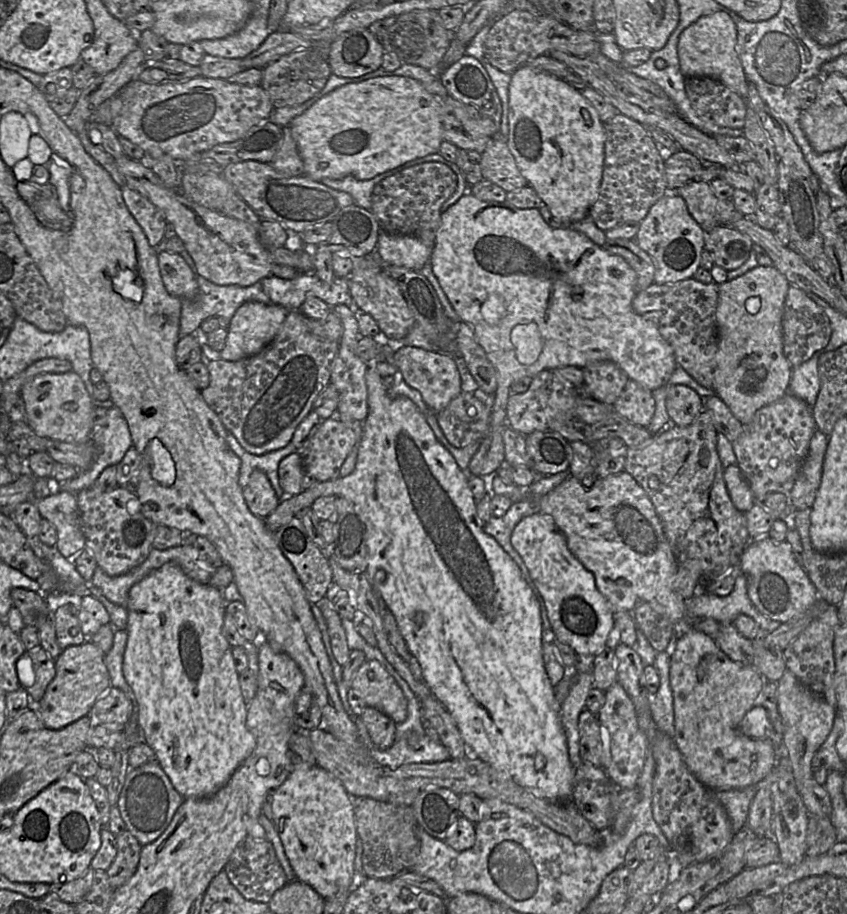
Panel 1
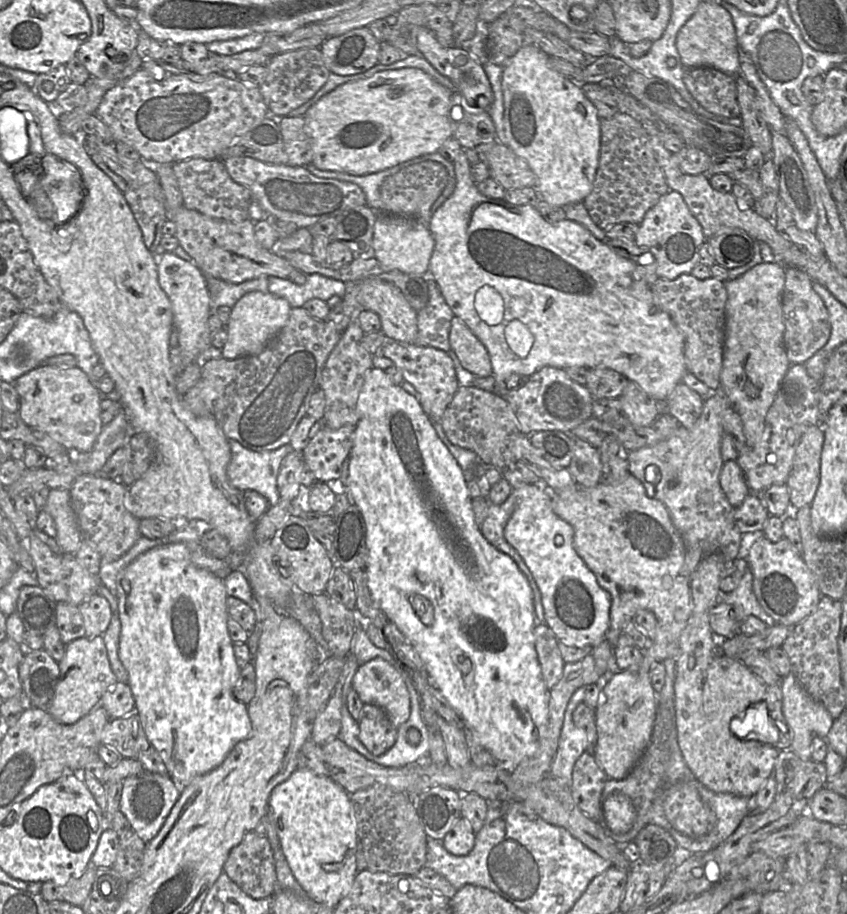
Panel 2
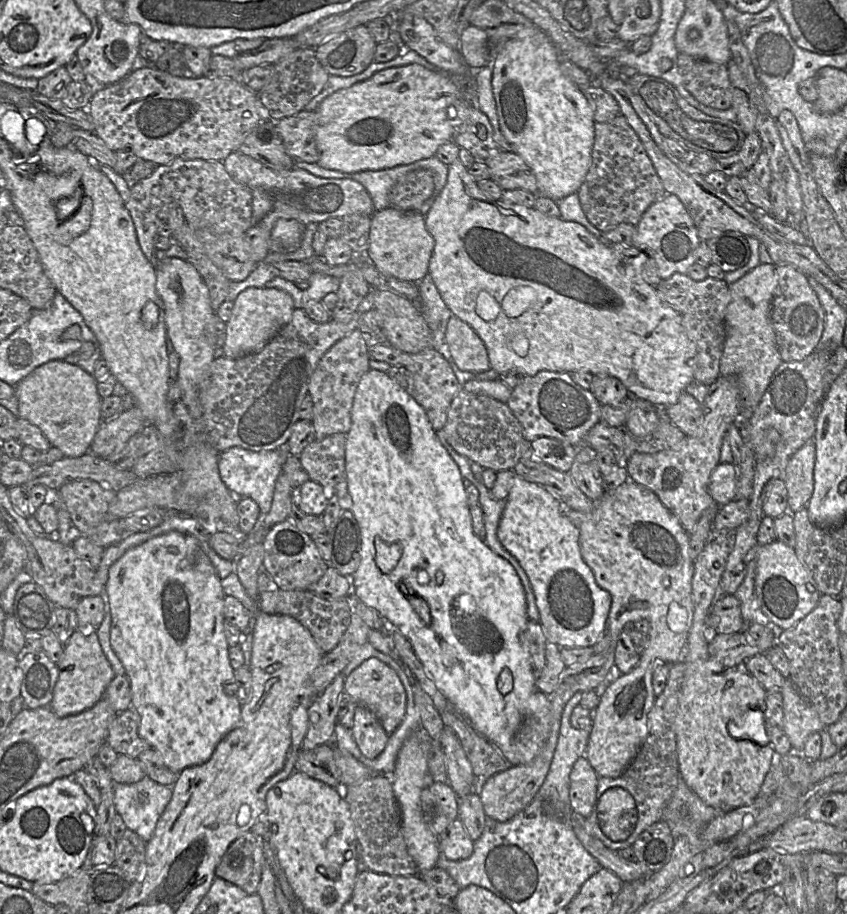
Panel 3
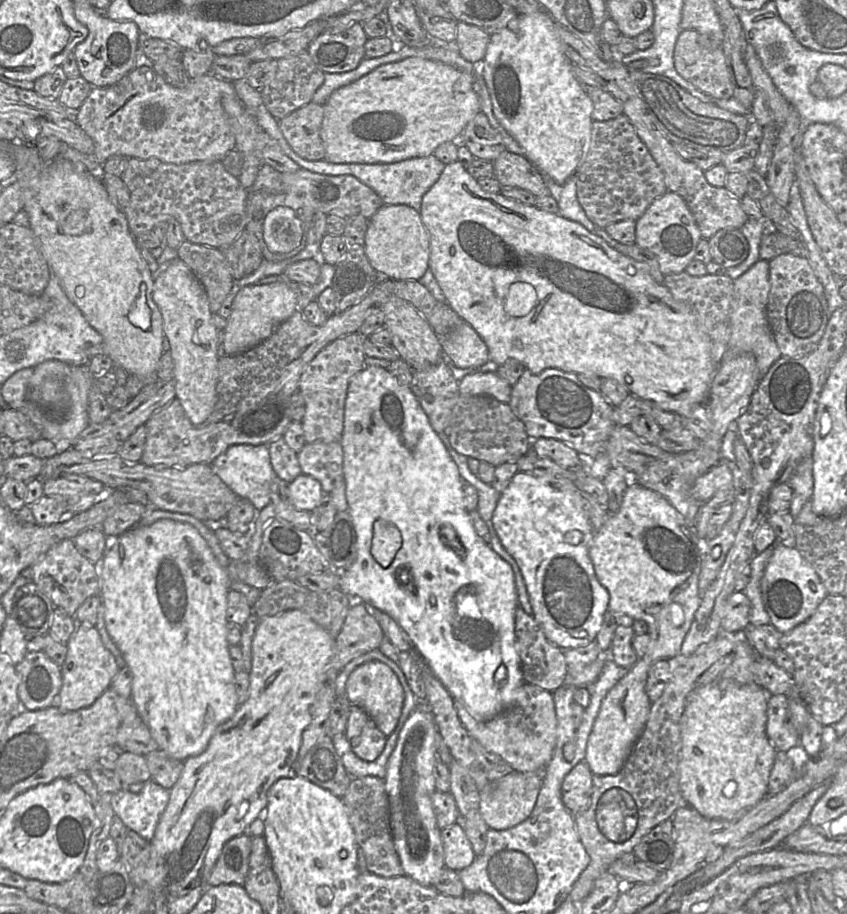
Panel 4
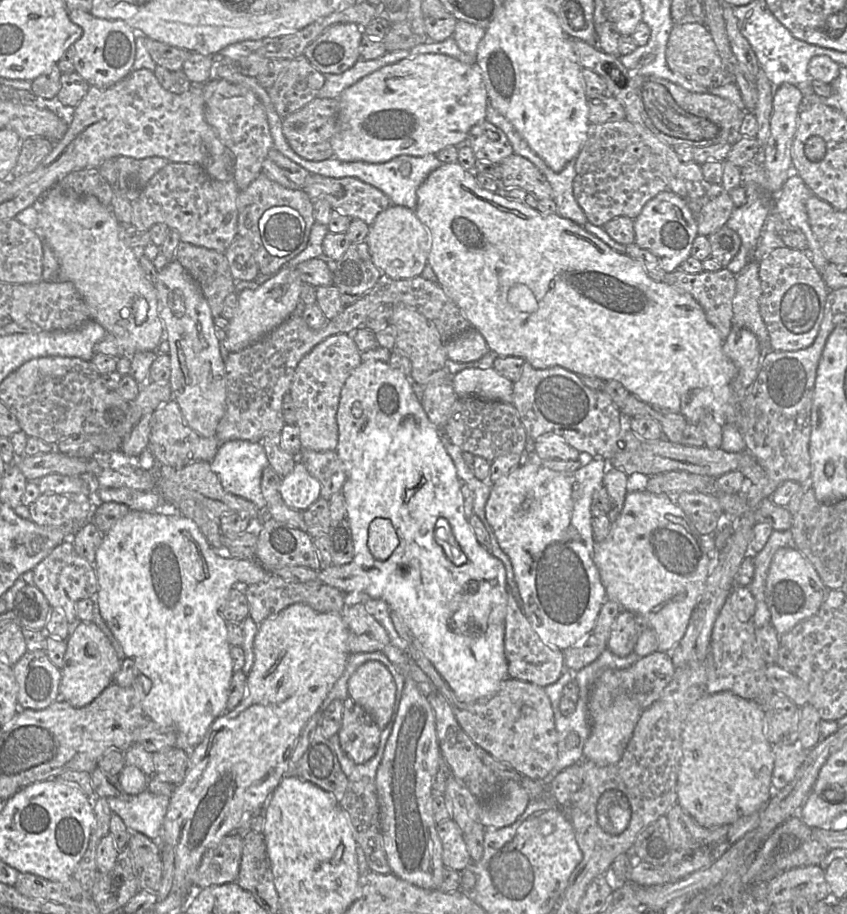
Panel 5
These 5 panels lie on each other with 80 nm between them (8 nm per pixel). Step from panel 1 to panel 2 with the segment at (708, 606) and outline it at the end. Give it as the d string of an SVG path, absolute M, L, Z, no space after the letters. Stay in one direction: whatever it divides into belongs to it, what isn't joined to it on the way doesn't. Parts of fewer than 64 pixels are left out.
M747 568L736 589L730 593L721 593L718 602L729 604L733 608L739 623L748 616L755 616L764 622L767 627L774 626L776 622L759 604L752 585L752 572Z

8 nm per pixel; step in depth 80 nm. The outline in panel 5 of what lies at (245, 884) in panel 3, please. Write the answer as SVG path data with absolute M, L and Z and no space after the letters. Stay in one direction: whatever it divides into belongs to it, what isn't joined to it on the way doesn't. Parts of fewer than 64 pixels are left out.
M231 833L225 836L221 842L208 849L202 856L201 861L193 875L192 883L204 889L212 885L233 883L237 880L243 850L243 837Z

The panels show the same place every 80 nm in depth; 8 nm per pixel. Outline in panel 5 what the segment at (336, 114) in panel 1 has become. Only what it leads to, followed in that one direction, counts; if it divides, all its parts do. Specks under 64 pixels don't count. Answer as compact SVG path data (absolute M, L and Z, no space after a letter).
M421 54L363 77L346 88L338 101L337 122L331 138L334 157L344 162L384 163L400 155L436 155L448 146L464 144L470 129L486 119L489 99L477 64L465 64L443 54Z

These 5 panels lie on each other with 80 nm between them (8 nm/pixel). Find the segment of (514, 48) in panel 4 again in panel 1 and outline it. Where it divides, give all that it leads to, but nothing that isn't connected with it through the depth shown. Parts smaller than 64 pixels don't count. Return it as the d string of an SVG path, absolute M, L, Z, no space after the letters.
M522 65L511 74L511 81L509 84L509 136L508 147L515 158L518 168L522 175L526 178L528 185L532 186L543 202L548 206L550 212L554 217L571 225L574 222L582 220L590 214L590 208L597 200L599 189L601 185L603 166L604 166L604 144L606 134L603 128L603 122L600 120L597 110L591 103L585 99L579 90L572 85L554 75L543 72L538 72L528 65Z

